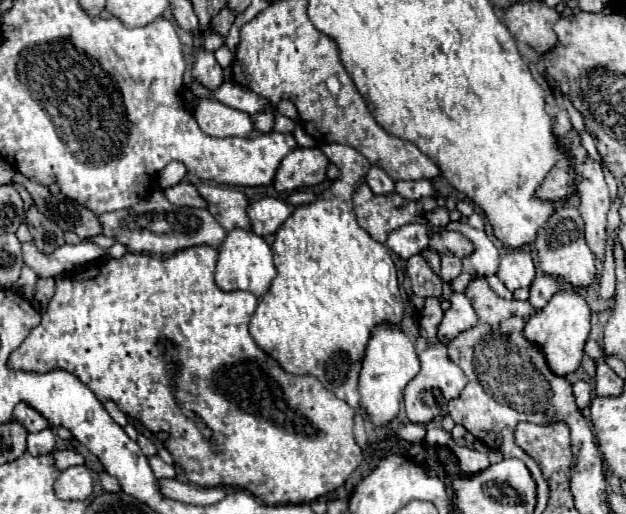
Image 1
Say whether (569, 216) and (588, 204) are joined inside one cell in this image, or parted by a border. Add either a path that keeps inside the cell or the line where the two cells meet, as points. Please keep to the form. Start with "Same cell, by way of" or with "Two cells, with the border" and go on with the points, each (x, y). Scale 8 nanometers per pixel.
Two cells, with the border (576, 204), (585, 221), (587, 246), (596, 256), (598, 262)

